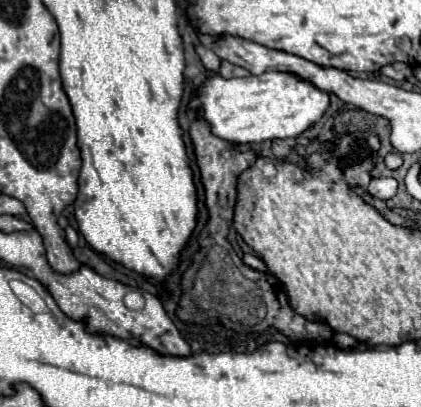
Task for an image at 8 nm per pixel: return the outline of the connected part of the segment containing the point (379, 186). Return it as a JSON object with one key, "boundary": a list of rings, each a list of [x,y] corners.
{"boundary":[[[377,178],[377,180],[371,180],[369,184],[369,194],[381,198],[381,200],[387,200],[391,196],[395,196],[397,192],[397,182],[393,178]]]}

